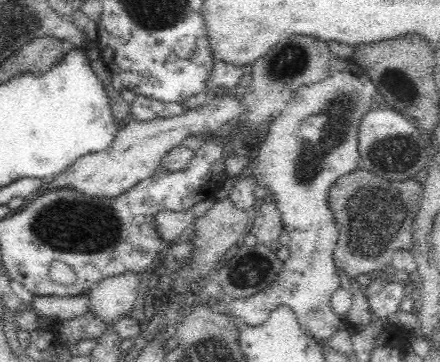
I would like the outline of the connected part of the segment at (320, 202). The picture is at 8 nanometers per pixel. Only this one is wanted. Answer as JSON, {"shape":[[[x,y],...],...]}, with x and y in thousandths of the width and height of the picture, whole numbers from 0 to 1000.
{"shape":[[[752,155],[741,218],[686,238],[666,257],[636,318],[602,351],[584,436],[541,483],[514,494],[507,514],[482,541],[493,555],[520,544],[536,503],[570,489],[584,511],[605,517],[620,541],[618,552],[627,558],[643,622],[659,652],[657,710],[643,721],[627,776],[609,793],[609,801],[555,826],[532,826],[507,856],[509,867],[523,867],[536,890],[589,901],[627,851],[655,845],[673,867],[686,914],[727,942],[743,939],[759,914],[768,914],[780,901],[789,906],[795,895],[784,876],[768,873],[750,845],[750,820],[775,793],[757,707],[759,677],[768,666],[768,619],[745,564],[745,522],[777,483],[816,467],[814,345],[823,323],[852,296],[845,290],[845,262],[855,254],[845,221],[800,166]]]}

